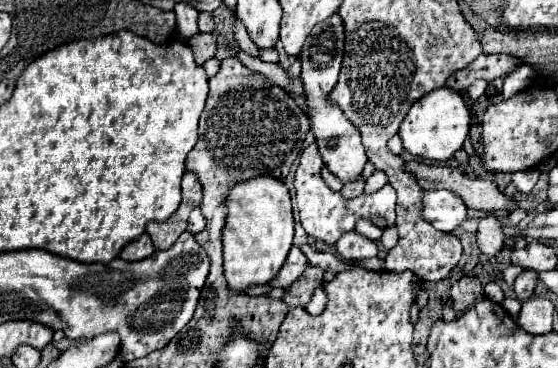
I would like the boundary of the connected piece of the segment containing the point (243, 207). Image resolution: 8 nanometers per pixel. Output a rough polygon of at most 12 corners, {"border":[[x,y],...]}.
{"border":[[259,175],[225,197],[223,271],[265,285],[293,245],[291,195]]}

